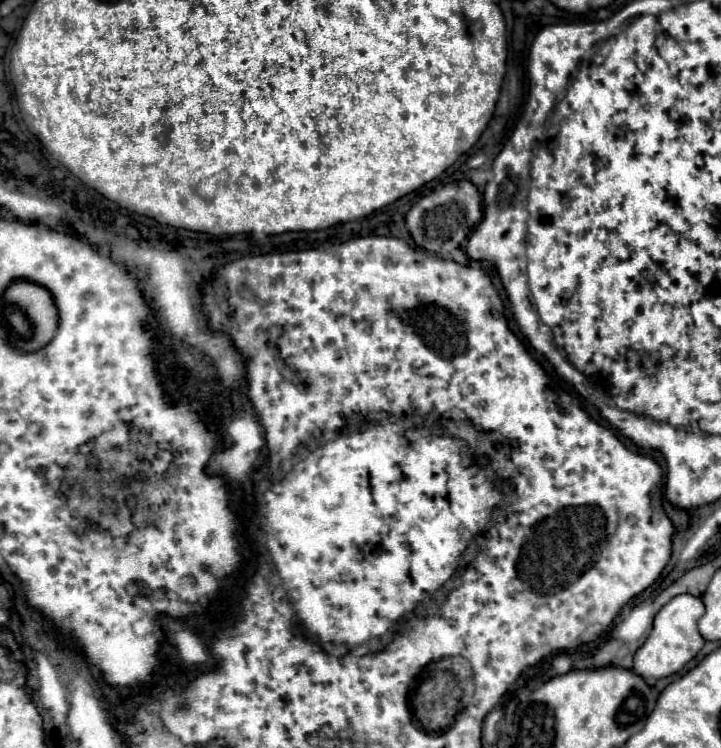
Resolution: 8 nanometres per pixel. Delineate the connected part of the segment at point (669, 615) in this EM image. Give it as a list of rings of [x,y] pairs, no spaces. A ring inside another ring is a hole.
[[[679,594],[673,600],[669,600],[655,616],[653,630],[645,644],[635,652],[635,666],[633,670],[641,674],[643,678],[665,678],[669,674],[679,672],[705,644],[697,630],[697,620],[703,616],[705,606],[701,598],[691,594]]]

